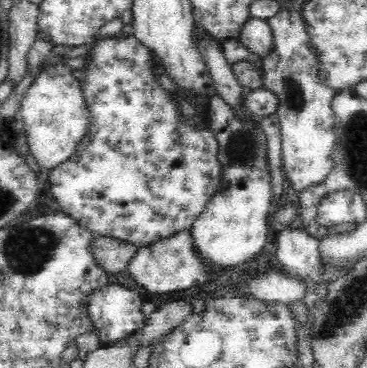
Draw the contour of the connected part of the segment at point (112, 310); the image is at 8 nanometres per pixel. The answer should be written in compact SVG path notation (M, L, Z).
M107 284L104 288L89 295L89 317L93 320L94 329L97 329L98 337L102 346L107 348L111 345L121 344L121 341L128 341L135 335L137 329L145 327L145 319L148 315L143 313L141 305L145 297L143 297L136 290L130 290L118 284Z

